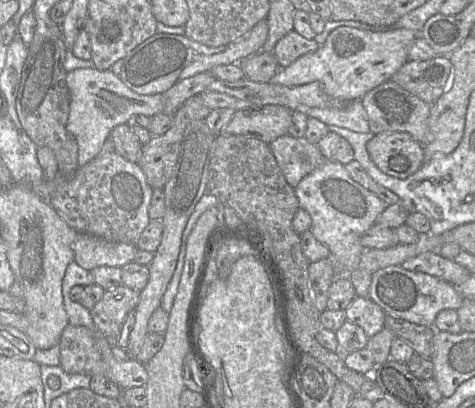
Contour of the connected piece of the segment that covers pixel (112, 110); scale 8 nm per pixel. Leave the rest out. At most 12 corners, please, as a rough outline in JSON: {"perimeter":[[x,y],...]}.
{"perimeter":[[110,69],[66,73],[66,128],[78,167],[95,159],[112,129],[164,111]]}

